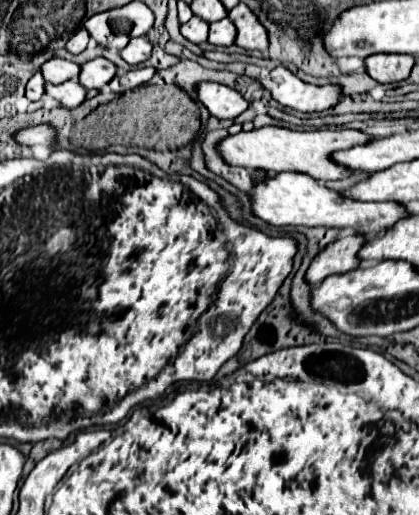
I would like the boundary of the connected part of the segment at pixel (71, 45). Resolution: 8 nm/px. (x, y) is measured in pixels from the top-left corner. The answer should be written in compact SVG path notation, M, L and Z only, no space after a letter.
M81 28L79 32L75 32L71 38L69 38L69 42L67 42L67 50L71 52L71 54L81 54L85 48L87 48L87 42L89 42L89 32L85 30L85 28Z

